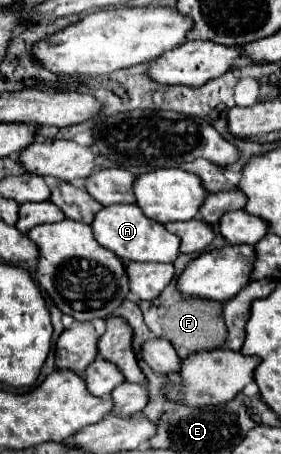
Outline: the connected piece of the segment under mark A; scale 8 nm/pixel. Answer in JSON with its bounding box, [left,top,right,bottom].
[93,205,179,263]

